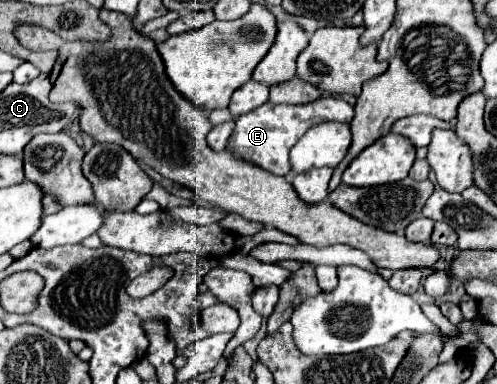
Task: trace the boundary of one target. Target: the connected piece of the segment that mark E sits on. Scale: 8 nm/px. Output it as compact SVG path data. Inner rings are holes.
M318 97L316 101L302 103L302 105L264 103L258 109L236 119L236 129L228 141L228 151L254 165L260 165L262 169L274 175L288 175L290 149L312 125L322 121L352 121L352 117L354 117L354 107L340 97Z

